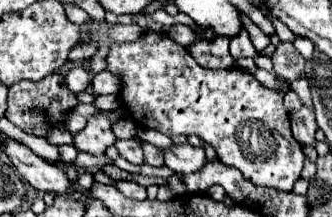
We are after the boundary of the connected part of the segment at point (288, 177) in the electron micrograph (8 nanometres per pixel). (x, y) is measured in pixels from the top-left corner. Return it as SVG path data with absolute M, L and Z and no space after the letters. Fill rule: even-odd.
M143 33L133 43L111 45L109 71L121 77L121 99L131 111L139 127L157 129L165 135L199 135L215 147L221 163L235 167L245 179L255 185L269 185L281 191L291 191L303 169L303 149L289 129L289 117L283 107L283 93L263 87L251 73L241 69L203 69L187 53L185 47L175 43L165 33Z

